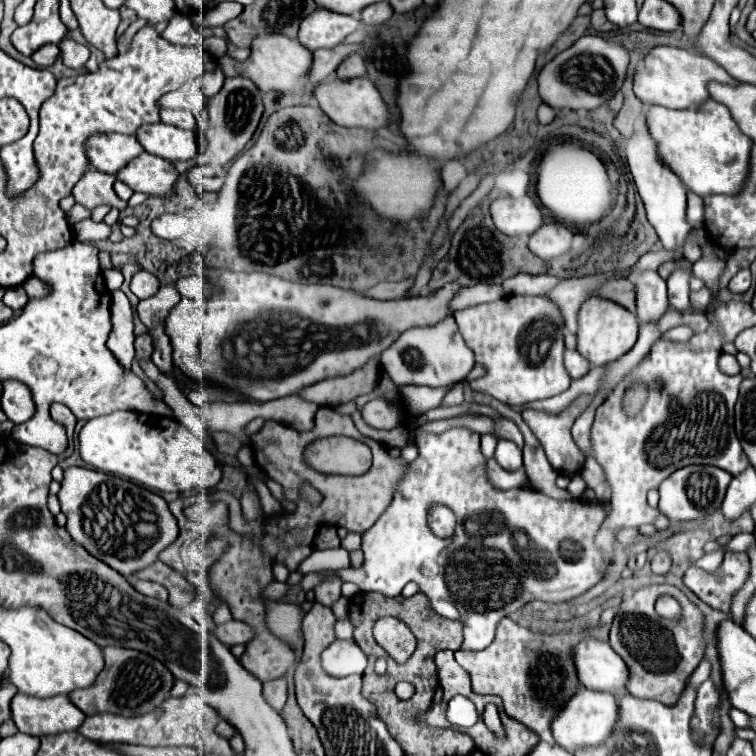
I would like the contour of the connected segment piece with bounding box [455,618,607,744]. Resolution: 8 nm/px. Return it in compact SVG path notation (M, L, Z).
M501 618L501 622L497 624L497 632L495 632L495 640L481 652L473 652L473 650L457 650L455 652L455 660L469 672L471 676L471 686L477 694L495 694L503 700L505 712L519 720L521 724L525 724L527 728L531 728L533 732L539 734L541 740L545 742L555 742L551 736L551 720L553 716L561 710L561 706L573 696L579 680L577 680L577 672L575 672L575 664L571 658L571 650L573 646L585 638L585 636L599 636L603 640L607 640L607 630L583 630L579 634L575 632L561 632L561 634L541 634L541 632L533 632L529 628L519 626L517 622L513 622L511 618Z

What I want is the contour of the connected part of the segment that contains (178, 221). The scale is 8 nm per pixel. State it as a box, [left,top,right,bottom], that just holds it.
[151,214,189,240]

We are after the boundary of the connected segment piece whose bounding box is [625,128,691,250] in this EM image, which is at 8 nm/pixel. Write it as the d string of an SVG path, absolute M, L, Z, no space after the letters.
M647 128L637 132L631 140L627 140L625 156L627 156L627 164L629 164L629 170L631 170L633 180L635 180L637 192L639 192L643 204L645 204L647 220L655 228L655 232L657 232L661 244L665 246L665 250L679 250L683 246L687 234L691 232L691 226L689 226L689 222L685 218L685 194L687 194L687 188L659 160L657 150L655 150L655 142L649 136Z

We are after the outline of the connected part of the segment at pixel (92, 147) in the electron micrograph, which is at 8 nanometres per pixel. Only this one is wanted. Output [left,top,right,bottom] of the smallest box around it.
[85,132,143,174]

